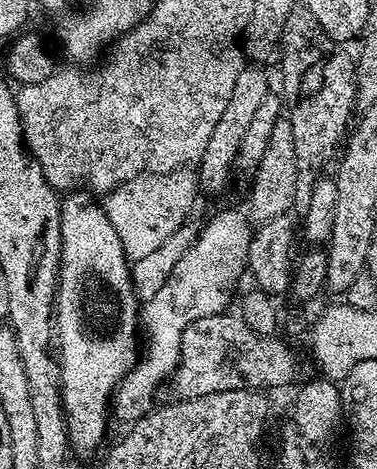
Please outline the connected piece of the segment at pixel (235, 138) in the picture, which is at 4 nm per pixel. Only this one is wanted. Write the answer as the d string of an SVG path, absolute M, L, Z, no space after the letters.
M255 64L244 65L243 71L237 76L237 84L233 84L233 92L228 106L225 107L225 113L221 115L221 120L217 120L213 136L209 136L209 144L205 148L203 158L197 164L197 186L202 193L203 190L207 194L221 193L231 178L231 169L236 169L245 128L249 128L250 122L253 121L253 115L261 105L261 100L269 96L267 74L263 70L266 69Z

